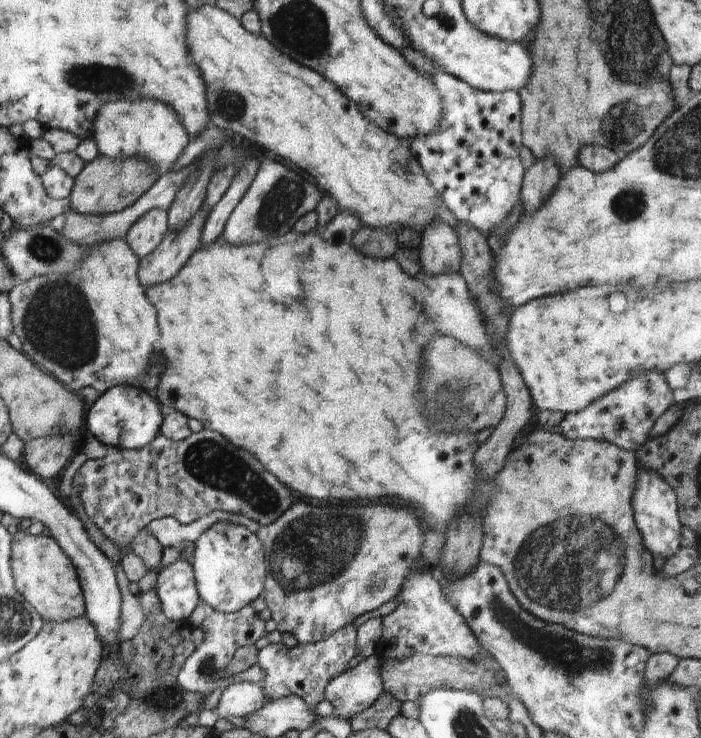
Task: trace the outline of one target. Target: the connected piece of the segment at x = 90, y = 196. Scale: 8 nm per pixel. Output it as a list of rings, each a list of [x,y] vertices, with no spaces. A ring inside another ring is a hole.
[[[98,155],[85,163],[80,174],[76,176],[69,200],[70,208],[85,215],[105,215],[123,211],[132,206],[157,180],[159,170],[152,161],[134,155],[127,159],[107,159]]]

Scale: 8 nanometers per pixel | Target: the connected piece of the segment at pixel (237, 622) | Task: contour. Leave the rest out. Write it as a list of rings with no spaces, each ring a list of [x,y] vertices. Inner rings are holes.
[[[253,603],[244,606],[235,613],[213,611],[205,616],[200,625],[204,631],[202,643],[195,647],[193,653],[184,661],[177,676],[178,684],[188,692],[203,694],[205,697],[212,694],[216,688],[224,690],[233,682],[232,675],[228,674],[227,666],[238,648],[254,645],[256,640],[265,636],[265,621],[253,607]]]

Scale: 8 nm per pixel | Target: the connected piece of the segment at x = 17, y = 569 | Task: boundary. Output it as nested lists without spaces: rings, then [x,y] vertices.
[[[47,531],[39,535],[13,536],[12,572],[15,588],[37,610],[44,621],[75,621],[85,614],[85,598],[76,567]]]

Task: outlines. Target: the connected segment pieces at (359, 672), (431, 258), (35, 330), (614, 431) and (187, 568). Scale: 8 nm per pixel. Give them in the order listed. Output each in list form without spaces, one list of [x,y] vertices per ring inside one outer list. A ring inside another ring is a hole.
[[[375,654],[369,656],[355,667],[335,676],[326,685],[323,698],[332,704],[332,716],[350,721],[356,714],[360,714],[360,712],[366,713],[367,708],[371,707],[376,699],[384,696],[383,682],[379,673],[381,662],[380,658]]]
[[[435,218],[422,228],[419,246],[422,272],[428,275],[459,272],[462,253],[455,228]]]
[[[112,239],[89,247],[87,257],[69,274],[50,273],[16,283],[7,295],[11,302],[13,332],[22,342],[22,352],[75,393],[88,387],[102,394],[124,383],[142,386],[140,376],[144,374],[148,356],[154,350],[154,342],[158,340],[160,330],[156,324],[156,310],[140,286],[138,269],[139,258],[125,239]]]
[[[656,369],[641,372],[633,379],[627,380],[622,386],[614,388],[603,397],[594,400],[590,406],[580,409],[578,412],[565,414],[559,424],[561,434],[569,439],[606,441],[624,450],[636,452],[649,438],[656,419],[660,418],[661,414],[666,412],[673,403],[672,389],[668,386],[664,375],[665,373]]]
[[[184,559],[159,566],[154,589],[164,614],[170,620],[182,622],[189,619],[199,604],[193,568]]]

